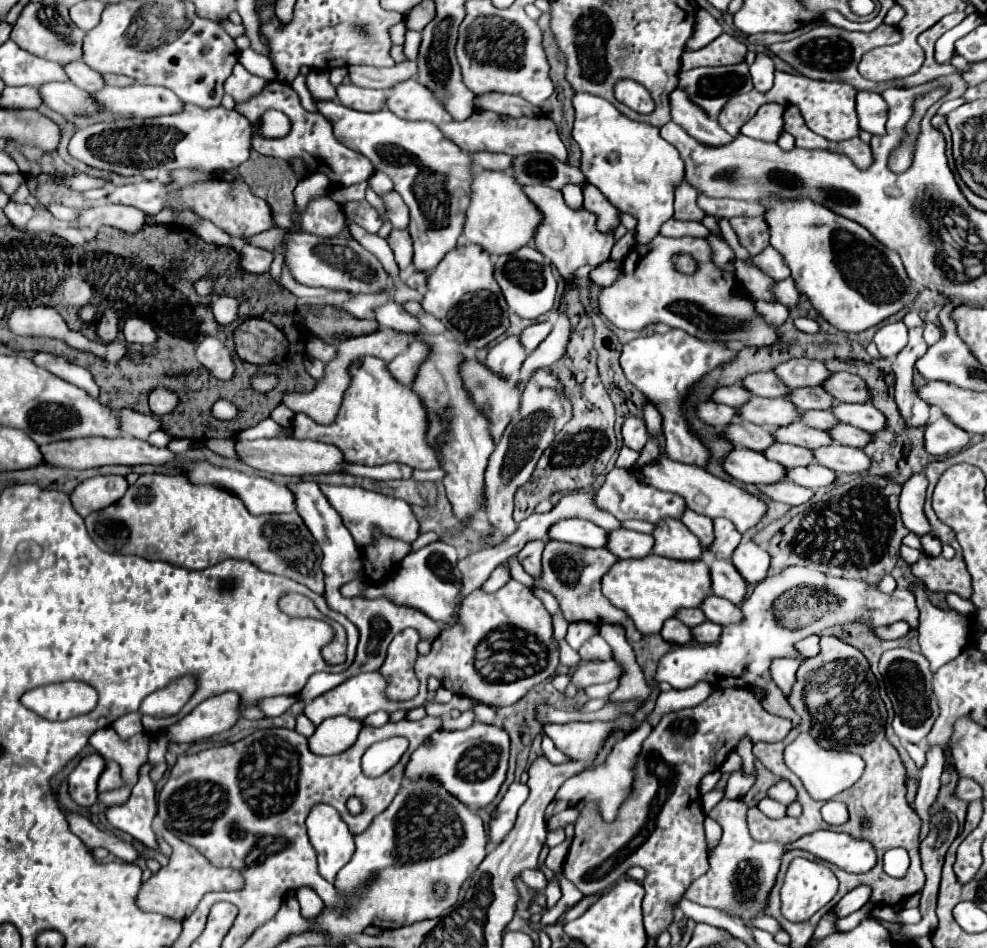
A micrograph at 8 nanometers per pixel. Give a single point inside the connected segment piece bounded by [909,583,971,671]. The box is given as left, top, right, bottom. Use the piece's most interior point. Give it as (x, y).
(942, 634)

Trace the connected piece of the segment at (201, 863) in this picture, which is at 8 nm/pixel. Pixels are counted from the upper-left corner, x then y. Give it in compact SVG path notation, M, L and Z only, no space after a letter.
M163 835L163 839L173 847L173 855L171 855L167 867L161 867L157 875L153 875L149 881L145 881L141 885L137 905L143 911L161 913L165 917L183 921L195 911L197 903L203 899L205 893L209 893L209 891L237 891L243 887L243 877L237 869L213 867L195 847L183 843L175 835Z

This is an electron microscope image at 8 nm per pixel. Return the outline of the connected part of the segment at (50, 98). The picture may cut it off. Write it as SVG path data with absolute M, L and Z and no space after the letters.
M43 83L39 85L39 95L49 109L65 117L97 111L97 103L91 95L87 91L79 91L73 83Z

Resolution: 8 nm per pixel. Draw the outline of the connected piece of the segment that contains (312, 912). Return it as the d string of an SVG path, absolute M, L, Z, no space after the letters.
M307 887L297 889L297 901L301 905L301 913L307 917L315 917L323 909L323 901L319 899L319 895L315 895L315 891L311 891Z

